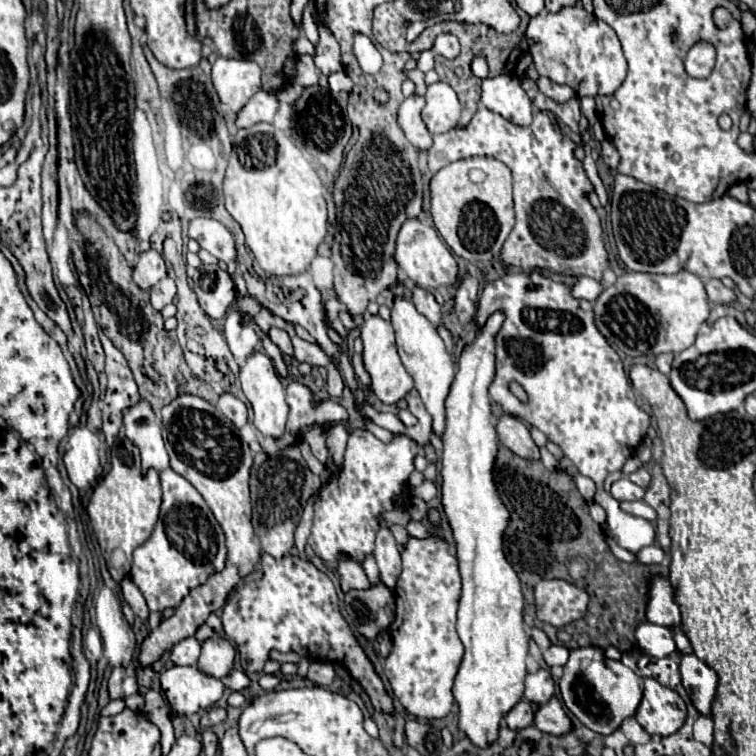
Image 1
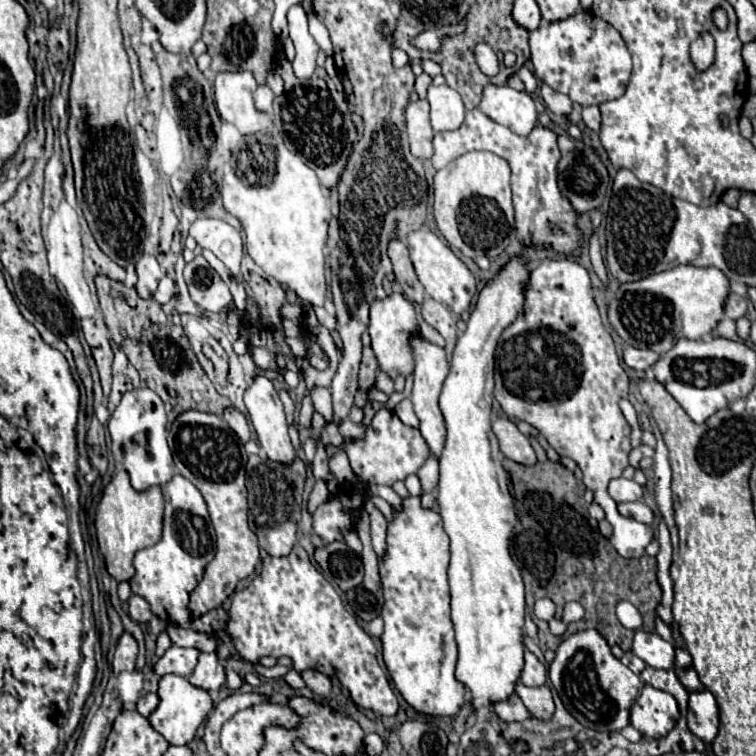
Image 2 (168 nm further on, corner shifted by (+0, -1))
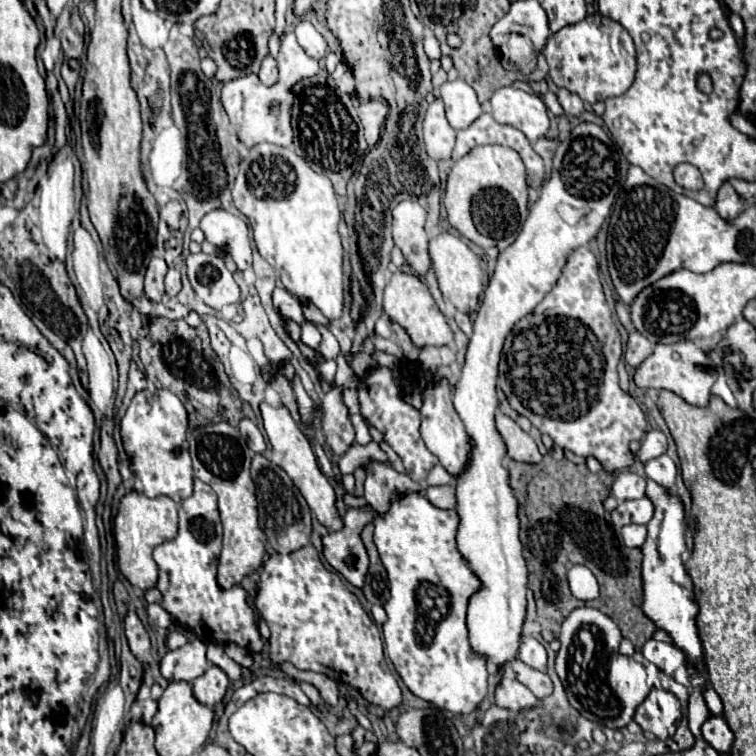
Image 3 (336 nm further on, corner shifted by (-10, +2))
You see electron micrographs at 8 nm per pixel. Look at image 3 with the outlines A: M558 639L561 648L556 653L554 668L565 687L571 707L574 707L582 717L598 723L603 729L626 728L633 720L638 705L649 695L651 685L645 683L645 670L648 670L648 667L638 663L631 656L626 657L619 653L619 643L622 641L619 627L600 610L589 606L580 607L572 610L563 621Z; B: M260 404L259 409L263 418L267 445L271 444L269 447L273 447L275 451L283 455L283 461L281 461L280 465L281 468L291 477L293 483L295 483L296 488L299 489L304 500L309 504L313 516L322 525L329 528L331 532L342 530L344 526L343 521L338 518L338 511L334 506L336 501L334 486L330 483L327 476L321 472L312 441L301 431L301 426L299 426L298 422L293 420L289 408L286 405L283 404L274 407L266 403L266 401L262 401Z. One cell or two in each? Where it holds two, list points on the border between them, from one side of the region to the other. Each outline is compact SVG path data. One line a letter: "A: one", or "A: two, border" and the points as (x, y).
A: one
B: one

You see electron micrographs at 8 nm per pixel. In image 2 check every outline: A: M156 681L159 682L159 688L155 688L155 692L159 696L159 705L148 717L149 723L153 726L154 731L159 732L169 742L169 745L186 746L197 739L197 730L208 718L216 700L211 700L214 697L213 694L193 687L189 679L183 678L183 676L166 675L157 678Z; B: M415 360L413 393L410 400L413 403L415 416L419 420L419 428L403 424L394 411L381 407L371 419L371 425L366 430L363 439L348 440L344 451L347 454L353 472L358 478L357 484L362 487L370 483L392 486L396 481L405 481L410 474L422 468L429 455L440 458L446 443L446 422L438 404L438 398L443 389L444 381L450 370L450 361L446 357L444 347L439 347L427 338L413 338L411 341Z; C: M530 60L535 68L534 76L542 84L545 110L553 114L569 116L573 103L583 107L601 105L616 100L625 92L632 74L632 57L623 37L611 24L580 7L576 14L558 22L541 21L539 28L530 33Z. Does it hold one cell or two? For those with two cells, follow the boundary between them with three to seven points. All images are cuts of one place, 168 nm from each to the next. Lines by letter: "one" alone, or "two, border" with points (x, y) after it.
A: one
B: two, border (418, 429), (425, 442), (431, 454)
C: two, border (541, 83), (547, 83), (555, 90), (561, 91), (574, 102)

